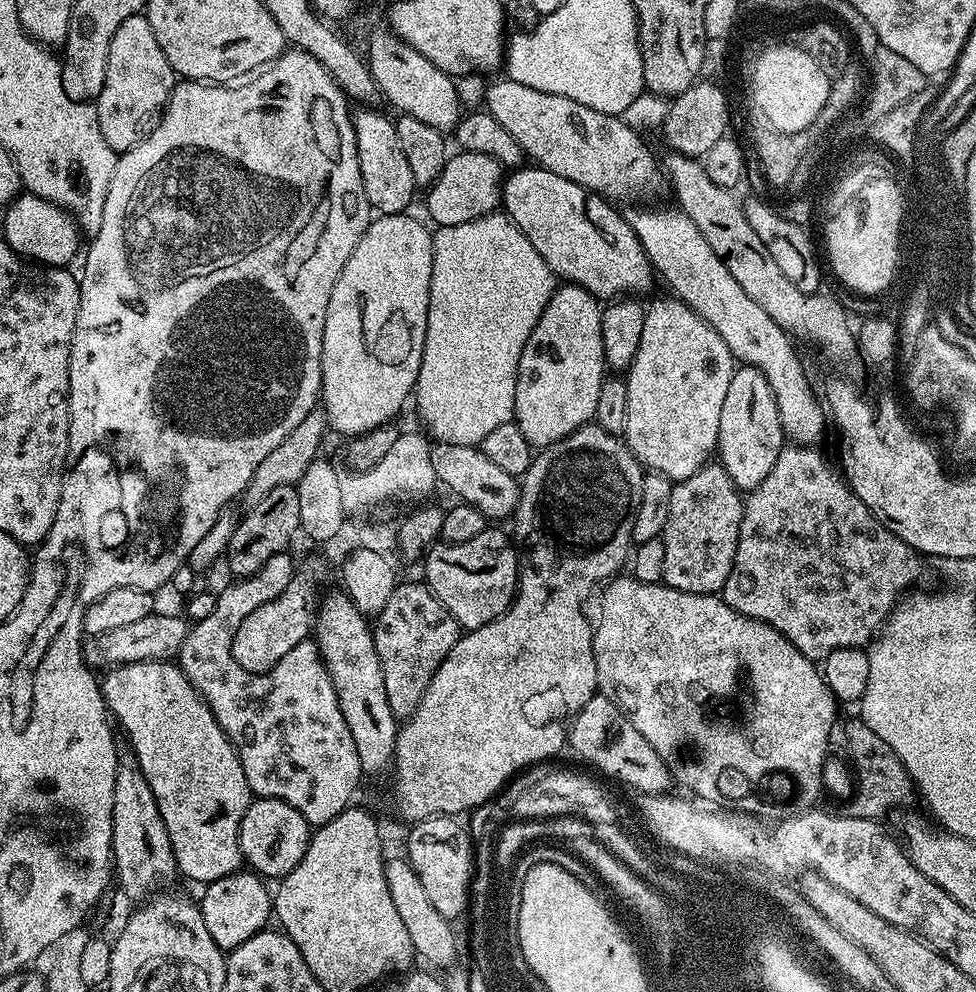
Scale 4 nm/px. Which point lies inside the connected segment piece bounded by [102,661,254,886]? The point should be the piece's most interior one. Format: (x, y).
(195, 774)

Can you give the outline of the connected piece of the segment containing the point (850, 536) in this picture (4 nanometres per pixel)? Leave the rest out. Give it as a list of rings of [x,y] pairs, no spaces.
[[[789,443],[778,454],[778,462],[774,462],[774,470],[770,470],[770,474],[766,474],[764,481],[747,493],[742,514],[742,526],[738,534],[738,550],[734,554],[734,566],[730,570],[730,578],[726,578],[722,589],[722,599],[734,610],[738,610],[738,614],[746,614],[750,618],[760,620],[763,624],[768,624],[774,630],[778,630],[795,648],[802,650],[802,654],[806,658],[810,658],[814,662],[824,661],[831,652],[839,648],[864,648],[871,645],[874,637],[887,625],[888,617],[897,607],[898,601],[901,599],[900,592],[906,591],[911,584],[919,582],[920,575],[924,572],[923,562],[925,563],[921,553],[906,542],[902,542],[902,538],[894,535],[853,494],[852,489],[848,486],[848,481],[837,469],[836,472],[832,469],[831,462],[819,452],[820,450],[816,446]]]

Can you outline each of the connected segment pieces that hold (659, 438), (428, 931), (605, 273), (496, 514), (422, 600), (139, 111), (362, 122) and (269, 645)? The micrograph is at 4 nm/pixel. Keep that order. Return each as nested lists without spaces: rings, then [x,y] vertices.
[[[665,294],[661,300],[656,300],[647,305],[642,322],[642,342],[638,342],[638,354],[634,354],[634,362],[626,370],[626,426],[622,433],[622,439],[628,445],[628,449],[636,456],[636,461],[643,464],[650,472],[661,472],[667,480],[673,482],[690,478],[698,469],[713,459],[718,442],[718,424],[722,422],[722,402],[726,402],[726,390],[730,390],[730,378],[736,373],[738,364],[732,351],[726,346],[718,334],[710,325],[694,310],[690,310],[681,300]]]
[[[389,859],[384,866],[386,874],[386,886],[390,890],[390,902],[398,909],[398,915],[402,918],[402,926],[406,926],[406,934],[410,934],[412,951],[417,957],[429,960],[433,969],[447,969],[453,960],[457,959],[456,936],[452,933],[449,917],[438,914],[434,902],[430,902],[426,889],[422,886],[422,878],[412,869],[407,859]]]
[[[521,166],[507,173],[502,185],[502,208],[508,219],[513,220],[530,238],[534,250],[542,254],[546,266],[561,281],[582,286],[593,298],[601,302],[611,302],[625,294],[640,294],[652,284],[654,269],[648,261],[646,250],[629,226],[625,213],[619,212],[601,193],[592,192],[589,188],[570,182],[550,170],[539,166]]]
[[[439,442],[432,444],[431,461],[434,464],[434,474],[441,485],[445,484],[450,491],[456,495],[457,501],[470,505],[482,513],[485,518],[492,522],[500,522],[503,516],[511,517],[516,510],[516,503],[520,501],[520,480],[517,477],[506,474],[486,454],[476,446],[454,446],[453,444],[442,444]]]
[[[397,583],[385,608],[375,617],[372,637],[382,666],[382,682],[386,682],[386,702],[397,718],[407,718],[418,710],[426,685],[438,666],[450,654],[462,635],[460,623],[438,602],[438,598],[423,583]]]
[[[147,15],[126,18],[114,38],[110,38],[110,54],[106,58],[106,82],[102,94],[94,101],[98,114],[98,126],[106,146],[117,152],[128,152],[135,144],[141,144],[164,115],[164,108],[173,88],[178,83],[175,70],[170,66],[154,30],[150,30]]]
[[[364,106],[352,118],[356,145],[358,146],[358,162],[362,170],[362,186],[371,206],[379,215],[399,216],[407,213],[418,192],[414,182],[414,174],[410,174],[410,166],[406,162],[406,154],[402,154],[402,145],[398,143],[395,123],[387,120],[375,107]]]
[[[319,555],[308,556],[293,571],[290,586],[270,602],[258,606],[247,618],[242,618],[242,626],[234,634],[232,653],[234,662],[247,672],[269,672],[275,664],[282,662],[286,654],[296,652],[304,639],[311,637],[316,623],[318,605],[322,599],[320,580],[328,576],[329,565]]]

